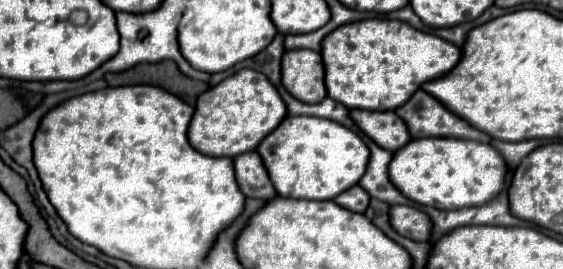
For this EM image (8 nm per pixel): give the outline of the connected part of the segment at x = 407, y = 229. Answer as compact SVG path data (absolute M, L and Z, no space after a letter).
M393 206L391 224L395 230L399 230L399 234L415 242L427 242L433 234L433 222L429 216L413 206Z

